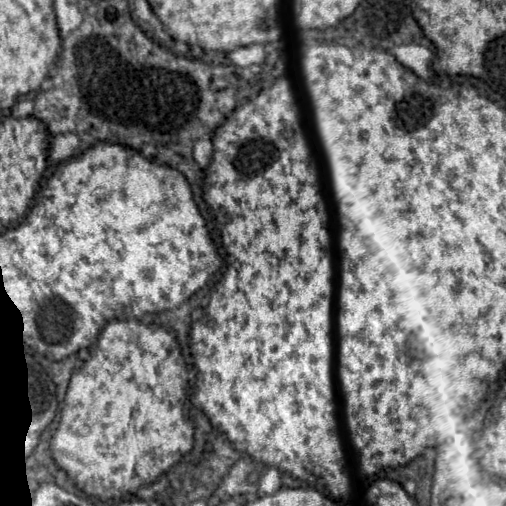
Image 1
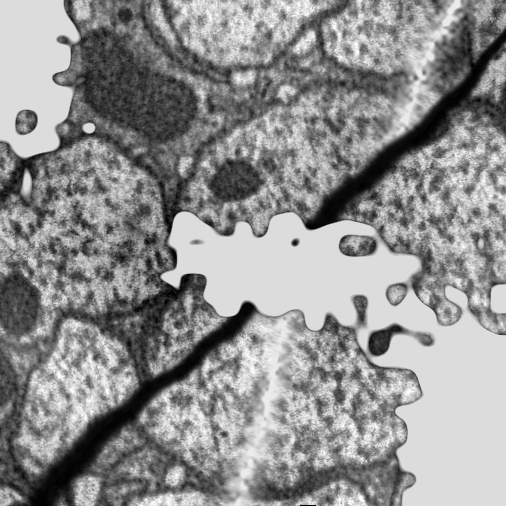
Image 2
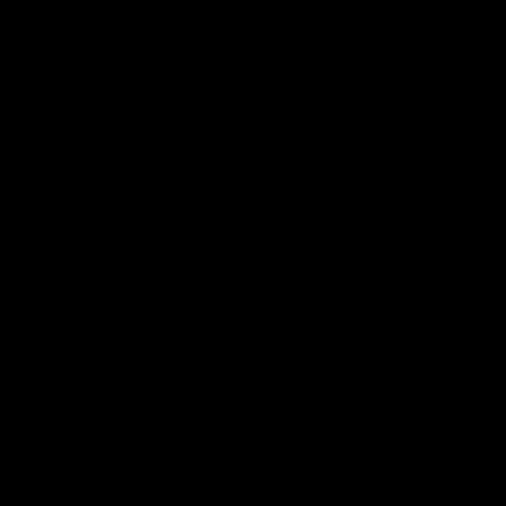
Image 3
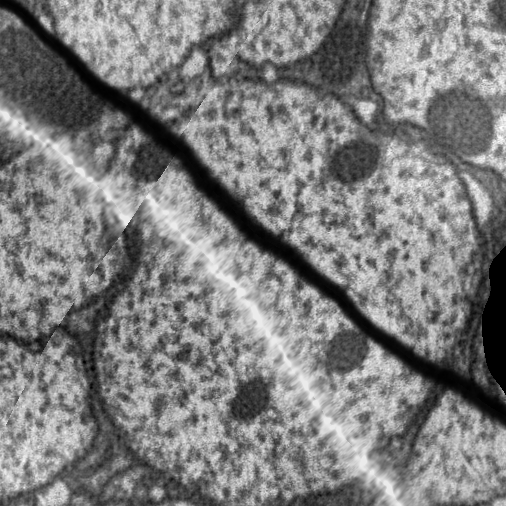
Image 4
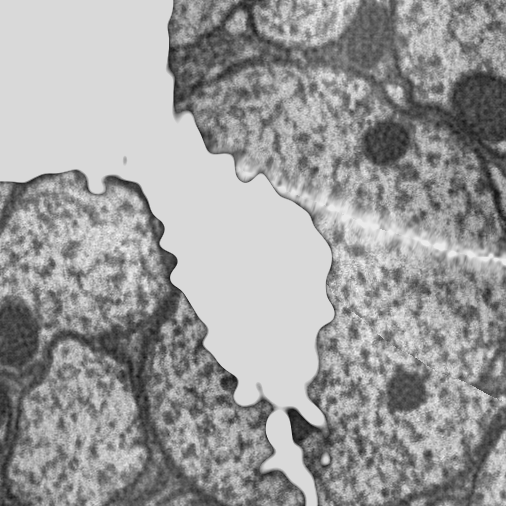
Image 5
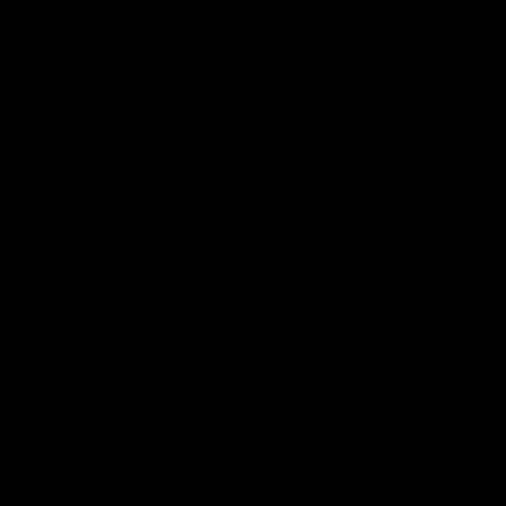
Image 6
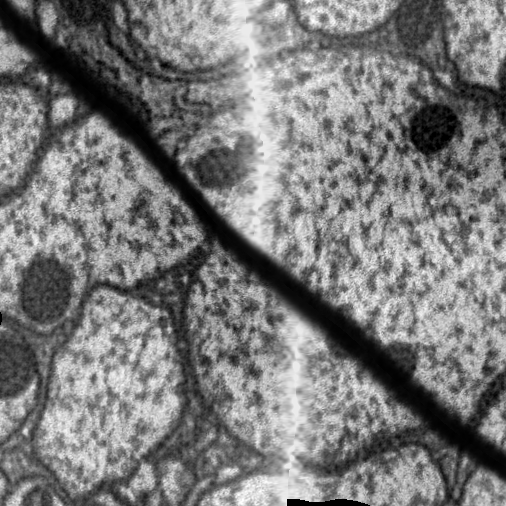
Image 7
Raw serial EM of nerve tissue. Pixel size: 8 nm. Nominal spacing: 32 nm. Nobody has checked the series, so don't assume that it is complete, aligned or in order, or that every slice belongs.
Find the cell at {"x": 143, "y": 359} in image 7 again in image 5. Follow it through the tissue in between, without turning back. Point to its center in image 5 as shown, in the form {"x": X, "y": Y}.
{"x": 81, "y": 440}

